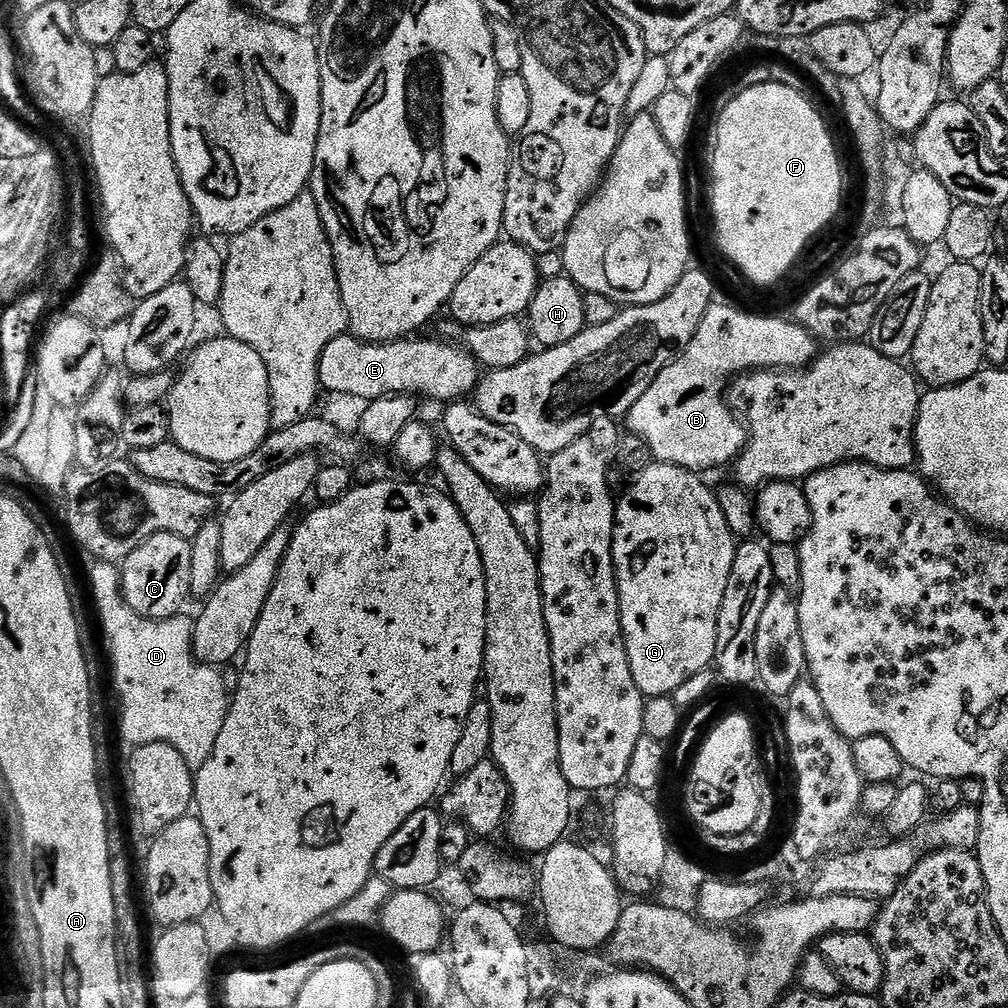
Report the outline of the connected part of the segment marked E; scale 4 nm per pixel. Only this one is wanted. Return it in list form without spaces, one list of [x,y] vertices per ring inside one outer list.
[[[345,334],[334,338],[320,359],[320,386],[326,393],[353,396],[359,402],[377,400],[383,396],[415,394],[429,396],[432,400],[460,402],[467,394],[475,393],[482,379],[478,361],[467,348],[440,340],[405,338],[391,340],[388,344],[369,344],[357,336]]]

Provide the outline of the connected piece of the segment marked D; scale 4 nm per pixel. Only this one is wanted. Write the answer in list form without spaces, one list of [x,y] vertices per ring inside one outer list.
[[[96,562],[92,568],[92,600],[108,639],[108,652],[112,655],[112,672],[116,675],[116,692],[120,695],[120,736],[126,742],[153,744],[162,742],[174,746],[192,769],[204,765],[214,754],[214,742],[222,734],[230,703],[230,688],[219,667],[197,660],[192,652],[193,617],[187,614],[171,616],[165,620],[151,620],[138,614],[126,602],[120,585],[120,568],[112,562]]]

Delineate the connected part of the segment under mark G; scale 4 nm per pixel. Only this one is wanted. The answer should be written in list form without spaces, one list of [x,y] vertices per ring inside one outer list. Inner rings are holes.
[[[653,462],[645,472],[639,473],[636,480],[628,488],[628,493],[619,497],[616,505],[616,529],[612,539],[612,561],[616,567],[616,585],[618,586],[618,602],[620,603],[620,621],[622,634],[626,642],[626,654],[630,658],[630,674],[634,674],[634,682],[638,690],[646,698],[650,696],[671,696],[686,678],[694,678],[694,674],[709,671],[716,658],[718,642],[718,614],[722,610],[722,598],[726,598],[726,582],[730,582],[730,566],[734,566],[737,537],[732,535],[732,527],[726,522],[726,514],[722,514],[722,506],[718,506],[715,491],[700,481],[701,477],[689,468],[679,468],[673,464]]]

